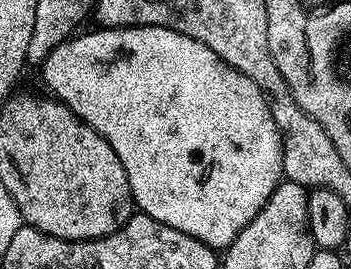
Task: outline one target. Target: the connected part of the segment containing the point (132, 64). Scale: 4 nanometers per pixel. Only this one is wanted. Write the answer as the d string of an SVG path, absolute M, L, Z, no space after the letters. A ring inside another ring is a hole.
M105 27L95 30L89 35L77 34L68 38L45 57L42 64L45 85L52 87L51 94L65 103L77 117L85 119L108 142L110 149L118 153L118 161L122 161L122 169L126 169L126 177L130 181L132 202L143 214L154 217L154 221L162 221L162 225L170 225L170 229L178 229L202 241L208 247L227 249L236 240L238 233L242 233L242 229L254 221L262 205L266 205L270 193L274 193L274 189L281 183L284 174L280 130L276 127L264 94L258 85L254 85L254 81L250 81L250 77L226 65L226 61L222 61L214 49L169 27Z

